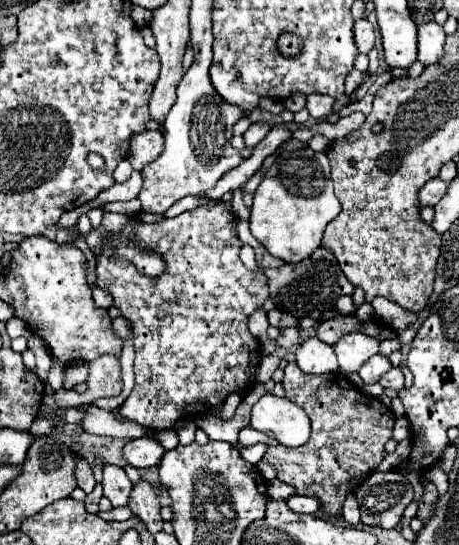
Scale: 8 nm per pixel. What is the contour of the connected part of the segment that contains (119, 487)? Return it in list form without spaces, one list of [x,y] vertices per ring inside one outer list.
[[[107,464],[103,468],[103,494],[111,500],[113,507],[127,506],[127,498],[131,492],[131,480],[123,472],[123,468]]]

